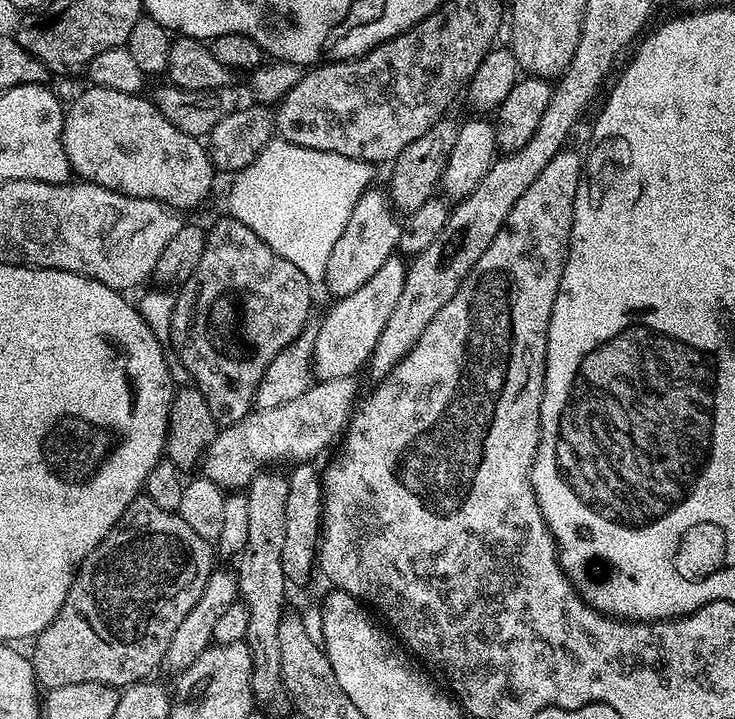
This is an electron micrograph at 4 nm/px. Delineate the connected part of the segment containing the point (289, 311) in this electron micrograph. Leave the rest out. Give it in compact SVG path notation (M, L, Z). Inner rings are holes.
M231 214L225 215L225 220L218 221L212 229L209 227L206 233L205 250L202 253L202 260L198 263L198 268L184 284L179 285L178 291L175 293L176 305L172 311L174 322L172 323L170 347L178 354L182 366L186 366L186 370L190 370L192 384L202 394L202 398L206 398L206 406L210 406L210 414L214 414L217 425L227 426L237 424L239 420L246 418L248 413L253 411L255 392L258 390L259 383L262 382L266 368L270 366L270 362L274 361L278 352L289 346L290 342L294 342L300 332L310 324L308 311L312 308L314 284L313 281L306 278L306 274L302 274L302 270L298 270L298 266L294 266L294 262L286 262L286 258L274 254L274 250L270 250L270 246L266 246L266 242L262 242L262 238L258 238L258 234L254 234L254 230L250 230L250 226L238 222Z

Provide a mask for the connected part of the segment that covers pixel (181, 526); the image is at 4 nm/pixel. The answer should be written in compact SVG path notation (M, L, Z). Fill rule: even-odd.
M137 498L132 505L128 507L124 517L116 523L116 527L110 530L110 534L104 539L87 558L80 563L80 567L76 570L76 577L72 580L70 590L66 594L66 602L62 602L62 610L58 610L58 614L54 618L54 622L50 626L46 626L46 630L42 630L39 636L35 637L36 644L30 651L30 659L32 669L36 675L37 685L41 689L51 690L53 688L61 688L62 686L74 686L82 682L98 682L99 684L109 684L111 688L123 690L130 684L138 684L142 680L147 680L153 674L152 671L163 665L164 655L167 647L170 646L171 638L182 620L186 618L190 610L194 609L195 603L202 596L202 592L206 588L210 574L214 570L212 564L212 552L214 556L213 545L206 538L188 526L183 518L177 513L162 510L162 506L154 506L154 502L147 498Z

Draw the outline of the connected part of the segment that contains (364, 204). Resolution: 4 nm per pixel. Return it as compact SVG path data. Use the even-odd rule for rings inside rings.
M373 186L362 194L362 198L358 198L350 214L350 222L346 222L346 230L342 230L338 242L334 242L334 250L330 250L322 284L333 292L333 297L354 294L354 290L368 281L382 267L382 262L399 249L401 221L388 199L387 191L380 189L379 192L378 188Z

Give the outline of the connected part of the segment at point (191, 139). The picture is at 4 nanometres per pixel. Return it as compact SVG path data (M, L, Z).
M88 86L72 105L69 103L62 134L69 169L75 175L77 172L81 181L106 186L106 190L114 190L123 196L162 200L177 210L194 208L212 192L214 169L207 147L197 137L182 134L178 126L171 124L158 111L151 99L144 98L140 94L131 96L122 90Z

